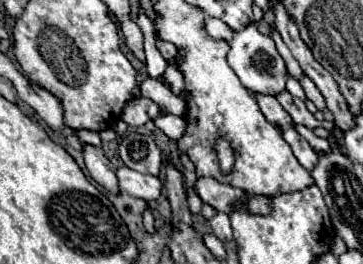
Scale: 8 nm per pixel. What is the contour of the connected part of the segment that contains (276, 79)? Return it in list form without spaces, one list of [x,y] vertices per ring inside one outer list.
[[[249,23],[245,29],[233,33],[233,41],[229,43],[229,47],[231,49],[227,53],[227,61],[241,79],[241,83],[245,85],[245,89],[249,89],[253,95],[273,95],[273,97],[285,91],[285,81],[287,81],[285,63],[279,51],[275,49],[275,41],[271,37],[259,33],[259,29],[253,23]]]

